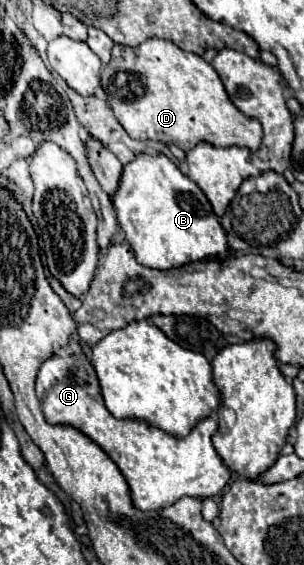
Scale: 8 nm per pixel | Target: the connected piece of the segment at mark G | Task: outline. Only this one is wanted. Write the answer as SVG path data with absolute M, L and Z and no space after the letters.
M80 353L80 355L52 355L50 359L46 359L38 371L36 377L36 395L40 399L40 405L44 405L44 417L48 423L52 425L72 425L74 429L78 429L80 433L84 433L88 439L92 439L114 463L116 467L122 471L128 487L130 487L130 495L132 495L132 503L136 509L140 511L152 511L152 509L164 509L170 507L172 503L176 503L180 497L190 495L190 497L214 497L220 495L220 491L226 487L226 483L230 481L232 471L226 467L226 463L222 463L220 455L216 453L214 445L212 445L212 437L218 431L218 421L216 415L210 415L206 419L202 419L192 433L186 439L174 439L172 435L144 423L144 421L128 421L128 419L116 419L104 405L104 399L100 393L92 391L92 375L94 375L94 365L90 363L90 359Z

